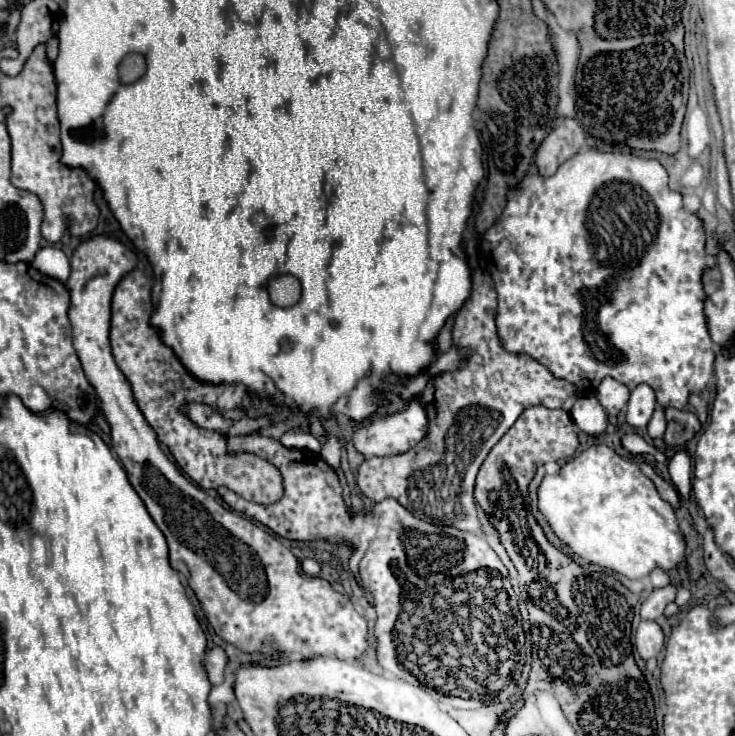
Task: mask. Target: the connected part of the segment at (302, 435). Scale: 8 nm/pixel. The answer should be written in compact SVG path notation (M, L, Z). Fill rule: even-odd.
M291 430L291 432L285 432L281 436L281 444L287 446L287 448L299 448L299 450L309 450L313 454L319 454L321 450L321 442L309 434L309 432L303 432L303 430Z

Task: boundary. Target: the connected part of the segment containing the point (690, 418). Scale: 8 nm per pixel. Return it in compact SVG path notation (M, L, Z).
M667 408L667 432L665 432L665 442L669 446L681 448L685 446L701 428L701 422L693 410L677 410L677 408Z

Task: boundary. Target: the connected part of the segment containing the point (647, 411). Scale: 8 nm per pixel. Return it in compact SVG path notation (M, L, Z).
M645 384L637 386L631 392L631 398L627 404L627 422L635 428L645 428L649 418L653 416L655 406L657 406L657 400L655 400L653 388Z

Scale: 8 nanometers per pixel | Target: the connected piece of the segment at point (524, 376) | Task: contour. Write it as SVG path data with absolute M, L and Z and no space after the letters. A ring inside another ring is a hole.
M475 270L473 272L473 292L471 298L463 304L455 318L453 326L453 346L459 350L461 356L465 356L457 370L453 372L441 372L433 376L427 382L427 388L421 392L421 404L429 418L429 430L425 438L411 450L395 456L367 458L357 472L357 484L361 492L371 500L379 502L387 496L401 502L413 516L441 524L441 526L455 526L459 530L467 532L479 532L479 520L477 520L477 506L473 502L473 486L475 476L489 454L489 450L499 442L499 438L515 424L515 420L521 416L523 410L531 406L545 406L545 408L565 408L571 410L575 396L569 392L569 388L575 388L573 384L555 378L543 364L539 364L535 358L527 354L513 354L503 348L503 342L497 334L497 294L493 280L489 272Z

